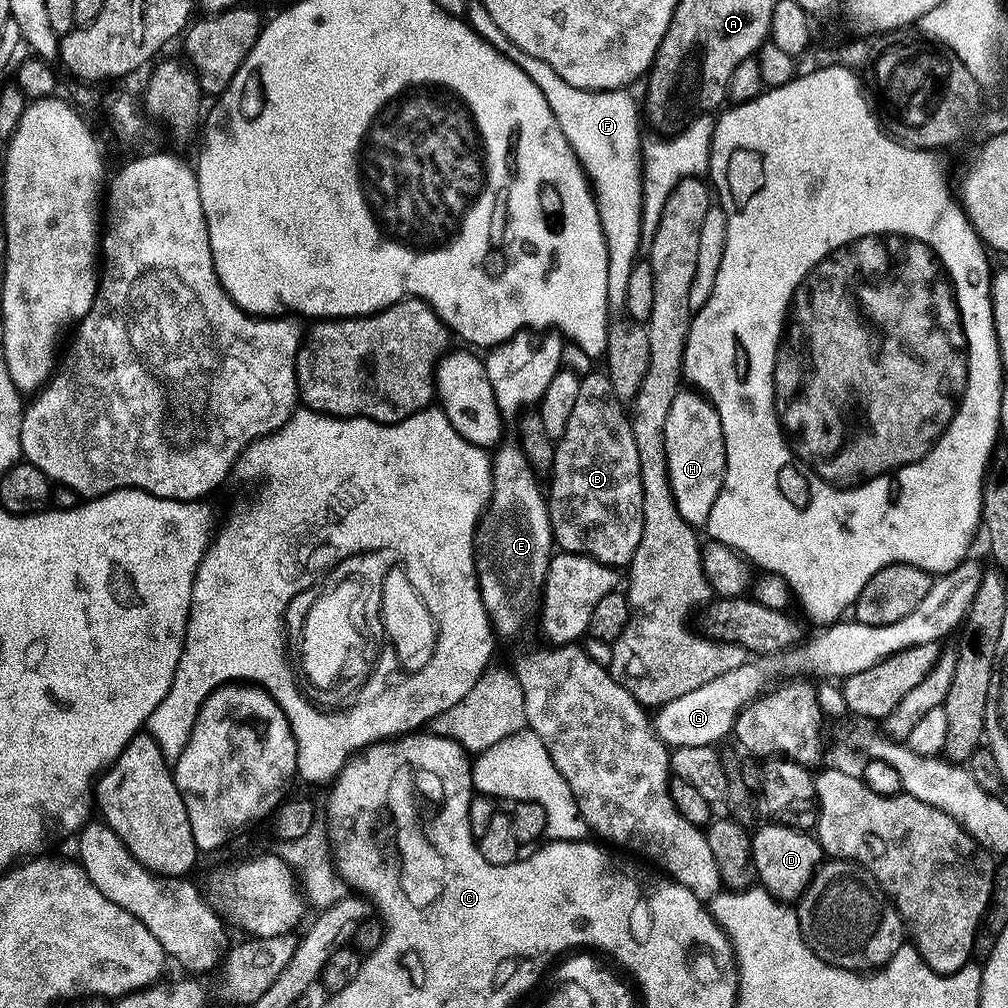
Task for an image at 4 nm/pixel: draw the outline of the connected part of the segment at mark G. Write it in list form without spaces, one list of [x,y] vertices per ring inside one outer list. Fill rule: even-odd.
[[[970,556],[954,571],[937,577],[917,610],[900,622],[891,623],[890,626],[874,627],[859,624],[855,620],[843,621],[831,625],[810,644],[805,643],[788,655],[764,656],[745,661],[737,670],[730,670],[701,690],[678,698],[676,702],[668,703],[659,709],[656,714],[658,718],[655,717],[654,720],[654,731],[672,750],[693,746],[715,747],[727,734],[729,737],[735,729],[737,718],[748,705],[759,699],[761,694],[776,682],[774,681],[776,678],[783,679],[782,676],[788,671],[798,674],[800,670],[808,670],[822,676],[838,676],[838,679],[844,680],[862,670],[873,669],[886,658],[913,649],[914,646],[941,643],[955,629],[957,631],[967,619],[969,608],[973,605],[978,589],[984,581],[985,571],[985,565],[982,566],[975,556]]]

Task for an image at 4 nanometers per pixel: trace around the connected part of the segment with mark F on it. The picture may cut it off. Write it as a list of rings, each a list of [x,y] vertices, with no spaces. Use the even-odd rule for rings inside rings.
[[[479,2],[469,3],[466,22],[472,27],[474,34],[478,34],[484,42],[490,42],[490,46],[494,46],[494,50],[498,50],[498,54],[502,54],[510,62],[514,62],[514,66],[518,66],[518,70],[525,72],[530,78],[530,82],[534,82],[534,86],[538,86],[538,90],[542,90],[542,94],[546,94],[546,102],[550,102],[550,110],[554,110],[554,118],[558,118],[558,126],[562,126],[562,134],[566,134],[574,154],[580,160],[580,165],[584,167],[584,172],[587,173],[594,189],[596,205],[600,210],[600,221],[604,226],[608,257],[610,258],[610,298],[608,303],[613,309],[627,309],[626,290],[630,287],[630,274],[634,274],[634,266],[642,256],[640,243],[642,242],[644,210],[644,174],[641,164],[642,137],[640,138],[642,112],[641,109],[640,112],[636,109],[635,98],[628,90],[587,92],[570,86],[562,78],[558,78],[558,74],[554,74],[554,70],[550,66],[546,66],[546,62],[542,62],[538,58],[526,54],[526,50],[514,46],[514,42],[510,42],[510,38],[506,38],[506,34],[502,34],[498,22],[494,22],[490,10],[486,10],[486,6],[482,6]]]

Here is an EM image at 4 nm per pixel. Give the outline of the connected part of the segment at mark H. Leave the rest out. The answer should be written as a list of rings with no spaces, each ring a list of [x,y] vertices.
[[[681,390],[666,417],[666,466],[678,514],[691,526],[707,525],[724,489],[726,438],[722,418],[711,400],[696,390]]]

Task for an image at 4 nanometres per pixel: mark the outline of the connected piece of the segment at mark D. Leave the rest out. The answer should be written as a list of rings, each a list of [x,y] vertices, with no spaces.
[[[768,822],[765,825],[765,828],[760,833],[756,832],[752,837],[753,858],[759,875],[759,883],[765,892],[769,892],[778,901],[799,901],[800,897],[804,895],[804,891],[810,886],[812,879],[816,876],[821,864],[825,863],[824,848],[815,835],[799,832],[775,822]]]

